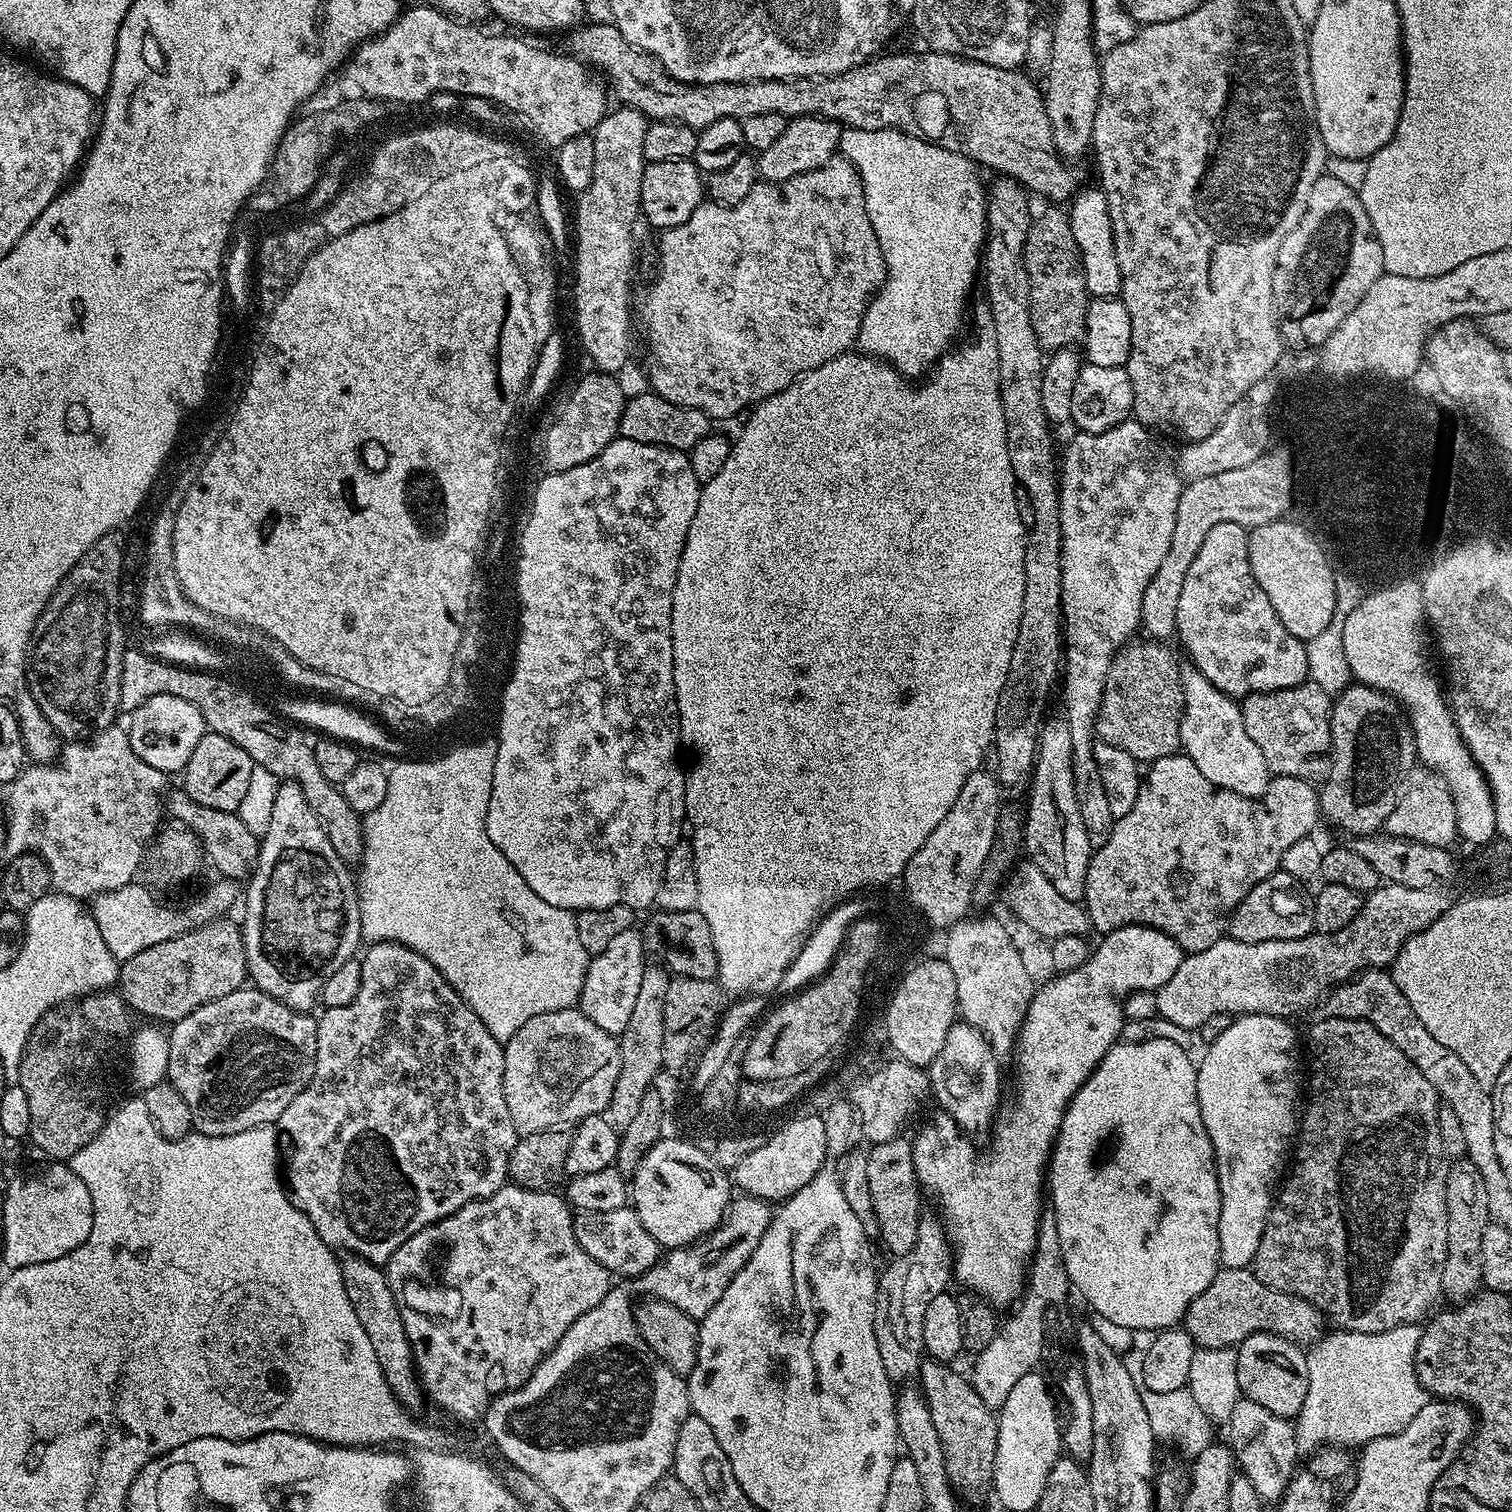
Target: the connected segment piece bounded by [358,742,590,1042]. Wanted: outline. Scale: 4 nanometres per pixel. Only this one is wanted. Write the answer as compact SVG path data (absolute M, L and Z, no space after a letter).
M465 742L462 750L456 752L455 755L445 751L437 760L408 760L405 764L394 767L388 774L388 785L386 786L386 799L383 800L382 806L378 806L378 810L367 813L363 817L364 822L364 854L362 863L359 865L358 871L358 895L360 898L360 935L368 944L378 944L385 940L386 942L394 942L395 944L404 944L410 950L414 950L418 954L422 954L422 958L426 958L426 962L430 962L430 966L434 966L438 970L438 974L442 974L442 978L446 978L446 982L456 993L458 993L466 1002L466 1006L470 1006L470 1010L474 1010L474 1014L478 1014L478 1018L482 1018L482 1026L486 1026L486 1030L490 1030L490 1034L494 1034L494 1038L501 1042L507 1042L513 1034L518 1030L518 1026L522 1026L526 1022L530 1022L530 1018L538 1018L538 1014L550 1014L557 1012L563 1008L573 1007L579 1001L580 991L584 985L586 978L586 970L588 969L588 961L590 959L586 946L582 946L582 942L578 938L578 926L573 913L567 912L565 908L558 906L550 906L550 902L542 902L542 898L538 898L538 894L534 894L534 890L530 890L530 886L526 886L526 878L522 878L522 874L518 874L518 870L514 870L514 866L510 866L510 862L506 858L506 854L502 854L502 850L498 850L498 846L494 846L494 842L490 842L490 834L486 834L486 810L488 801L489 777L492 772L492 752L493 747L490 744L482 744L475 747L471 742Z

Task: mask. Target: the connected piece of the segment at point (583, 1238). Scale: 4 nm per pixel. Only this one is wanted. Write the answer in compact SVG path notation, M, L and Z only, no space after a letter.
M630 1206L605 1212L576 1212L572 1218L574 1238L609 1274L643 1277L662 1255L660 1243L642 1226L638 1214Z

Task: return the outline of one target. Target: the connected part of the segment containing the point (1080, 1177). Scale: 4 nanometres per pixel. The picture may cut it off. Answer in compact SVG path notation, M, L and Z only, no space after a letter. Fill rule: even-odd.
M1145 1038L1138 1041L1137 1044L1130 1044L1127 1042L1117 1042L1113 1044L1112 1048L1102 1058L1099 1066L1092 1071L1090 1078L1084 1083L1090 1086L1092 1090L1086 1096L1086 1104L1082 1110L1082 1122L1062 1122L1060 1132L1056 1135L1056 1142L1050 1157L1050 1167L1046 1173L1046 1182L1050 1187L1050 1203L1057 1214L1058 1237L1062 1246L1062 1258L1065 1260L1066 1274L1069 1275L1069 1282L1071 1287L1076 1292L1080 1291L1080 1296L1093 1309L1091 1310L1095 1315L1102 1318L1110 1318L1110 1322L1116 1323L1117 1326L1126 1326L1132 1329L1133 1333L1140 1334L1140 1332L1150 1332L1149 1334L1156 1334L1163 1329L1171 1328L1179 1325L1184 1319L1186 1310L1190 1306L1190 1302L1194 1302L1194 1298L1198 1298L1198 1294L1202 1294L1202 1290L1206 1290L1206 1286L1210 1286L1210 1282L1214 1278L1214 1274L1219 1272L1222 1265L1220 1262L1220 1251L1218 1250L1218 1214L1220 1213L1220 1191L1218 1190L1218 1174L1216 1173L1216 1159L1214 1158L1214 1150L1210 1138L1206 1134L1206 1126L1202 1122L1202 1110L1198 1106L1198 1086L1196 1085L1196 1070L1197 1065L1192 1064L1190 1057L1184 1053L1184 1048L1180 1044L1175 1044L1172 1040L1151 1040ZM1108 1132L1116 1132L1116 1136L1120 1136L1120 1152L1116 1152L1116 1160L1108 1160L1108 1164L1104 1164L1104 1168L1092 1168L1092 1160L1096 1160L1096 1156L1100 1156L1100 1148L1096 1148L1096 1144L1100 1144L1100 1136L1108 1136Z

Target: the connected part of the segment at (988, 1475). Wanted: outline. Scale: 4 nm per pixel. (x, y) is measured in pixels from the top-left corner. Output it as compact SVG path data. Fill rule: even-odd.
M925 1359L920 1366L918 1384L928 1403L930 1418L934 1418L934 1430L938 1430L942 1442L949 1482L965 1501L980 1500L993 1491L992 1471L998 1448L997 1413L978 1398L971 1379L952 1367L943 1360Z

